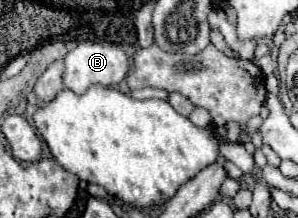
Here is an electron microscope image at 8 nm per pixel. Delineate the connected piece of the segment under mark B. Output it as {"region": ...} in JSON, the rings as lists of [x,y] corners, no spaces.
{"region":[[[81,41],[73,51],[65,55],[63,83],[67,89],[71,89],[77,95],[85,93],[95,83],[111,87],[111,85],[121,83],[127,77],[129,65],[131,65],[131,59],[121,45],[115,45],[109,41]]]}

